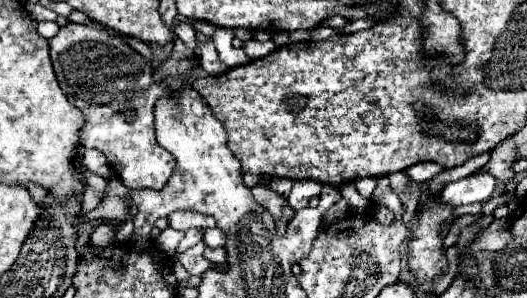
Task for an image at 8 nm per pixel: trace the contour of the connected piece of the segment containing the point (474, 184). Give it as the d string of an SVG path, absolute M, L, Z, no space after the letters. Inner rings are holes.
M475 172L459 182L451 182L441 190L439 200L445 204L451 204L453 208L457 206L467 206L473 202L487 202L497 186L497 180L487 174L487 172Z

